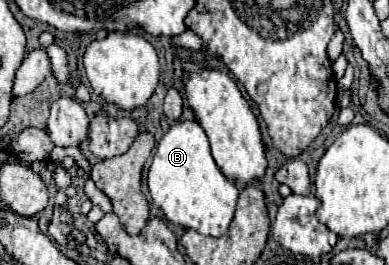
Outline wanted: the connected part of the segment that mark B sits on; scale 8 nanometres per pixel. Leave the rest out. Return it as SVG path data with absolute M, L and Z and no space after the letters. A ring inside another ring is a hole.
M189 120L171 126L159 140L147 174L147 188L153 204L165 214L167 222L205 236L221 236L229 230L239 196L237 184L229 182L217 168L207 134L197 122Z

